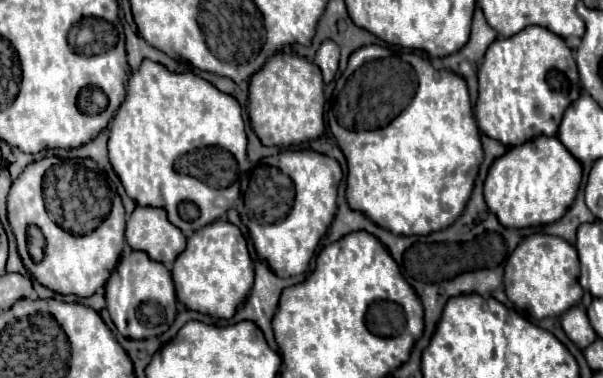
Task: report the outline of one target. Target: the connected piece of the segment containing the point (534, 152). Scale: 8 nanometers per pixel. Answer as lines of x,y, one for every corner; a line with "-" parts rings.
538,136
530,142
524,142
522,146
510,148
502,158
498,158
484,182
484,198
490,210
498,216
498,222
506,228
528,228
528,226
544,226
558,222
564,212
570,208
570,204
576,198
578,186
582,180
582,166
580,162
558,142
556,136

